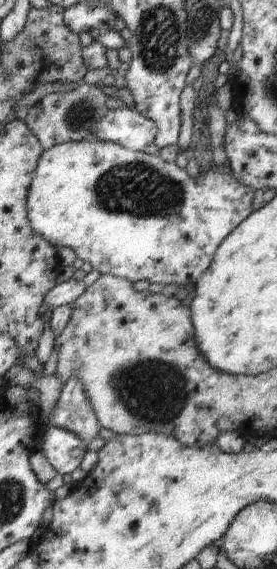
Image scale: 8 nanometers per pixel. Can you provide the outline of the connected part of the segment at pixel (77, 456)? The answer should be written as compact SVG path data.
M49 427L44 433L39 449L51 467L61 475L71 475L80 467L87 451L86 443L80 437L70 431L53 427Z

